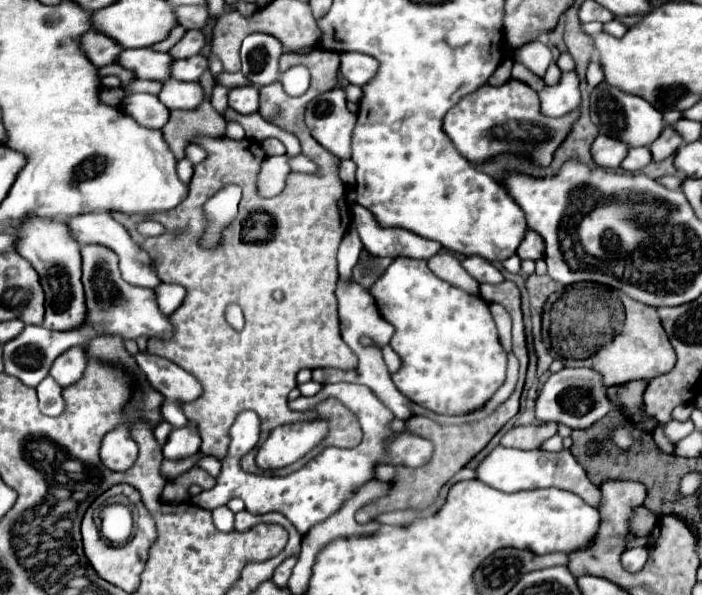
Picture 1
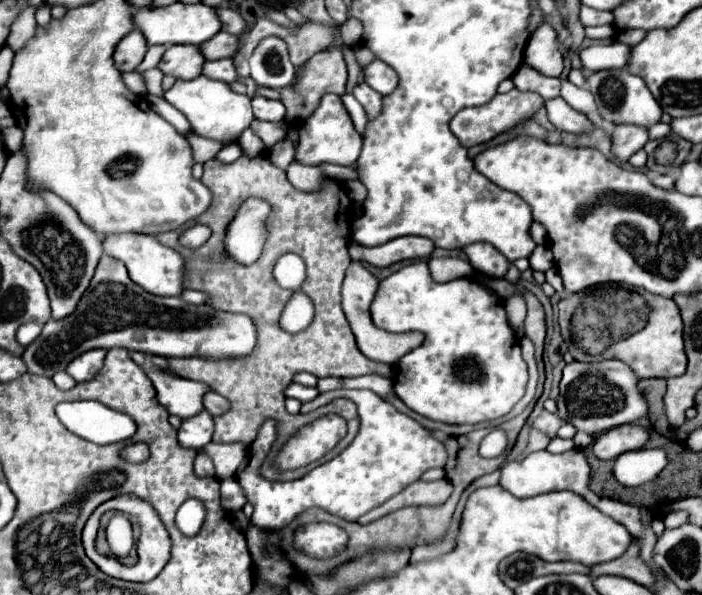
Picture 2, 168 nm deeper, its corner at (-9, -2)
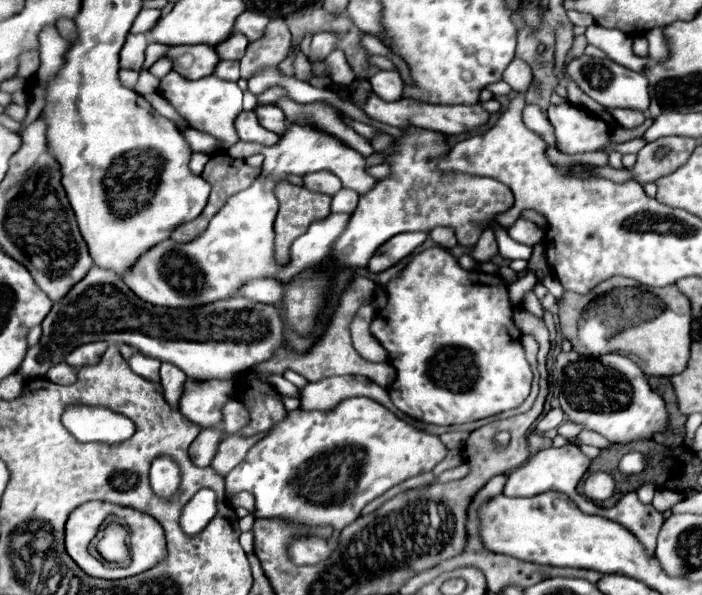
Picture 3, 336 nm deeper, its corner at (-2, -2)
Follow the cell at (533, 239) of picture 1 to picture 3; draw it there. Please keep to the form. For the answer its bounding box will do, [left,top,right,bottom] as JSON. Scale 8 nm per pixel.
[508,268,536,306]

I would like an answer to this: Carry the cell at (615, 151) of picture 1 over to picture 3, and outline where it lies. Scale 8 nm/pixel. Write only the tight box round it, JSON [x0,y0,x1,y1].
[610,110,644,128]

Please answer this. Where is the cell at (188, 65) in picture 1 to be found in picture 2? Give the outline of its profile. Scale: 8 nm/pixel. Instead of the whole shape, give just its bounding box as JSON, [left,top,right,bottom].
[203,58,237,82]

